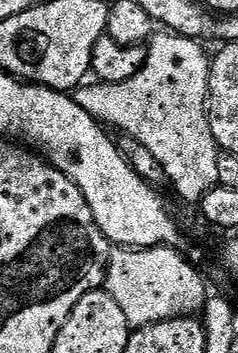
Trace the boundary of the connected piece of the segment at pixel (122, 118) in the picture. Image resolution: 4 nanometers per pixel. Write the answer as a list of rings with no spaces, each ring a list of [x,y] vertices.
[[[156,32],[153,33],[150,41],[147,43],[148,59],[146,64],[138,71],[138,73],[130,80],[126,80],[122,84],[114,84],[113,82],[101,82],[97,81],[96,86],[88,86],[84,84],[75,91],[74,97],[76,103],[79,104],[85,112],[92,115],[96,119],[97,123],[103,124],[105,127],[111,128],[111,126],[117,126],[122,133],[128,134],[127,136],[131,141],[141,142],[146,148],[150,148],[150,152],[154,156],[154,160],[158,160],[158,164],[164,169],[165,179],[185,198],[186,201],[192,202],[192,204],[199,203],[201,198],[205,198],[212,191],[213,188],[220,185],[218,178],[218,158],[221,151],[218,149],[214,136],[210,132],[210,120],[208,119],[208,67],[210,65],[209,55],[204,55],[204,50],[199,41],[195,38],[183,38],[180,34],[174,34],[171,32]]]

